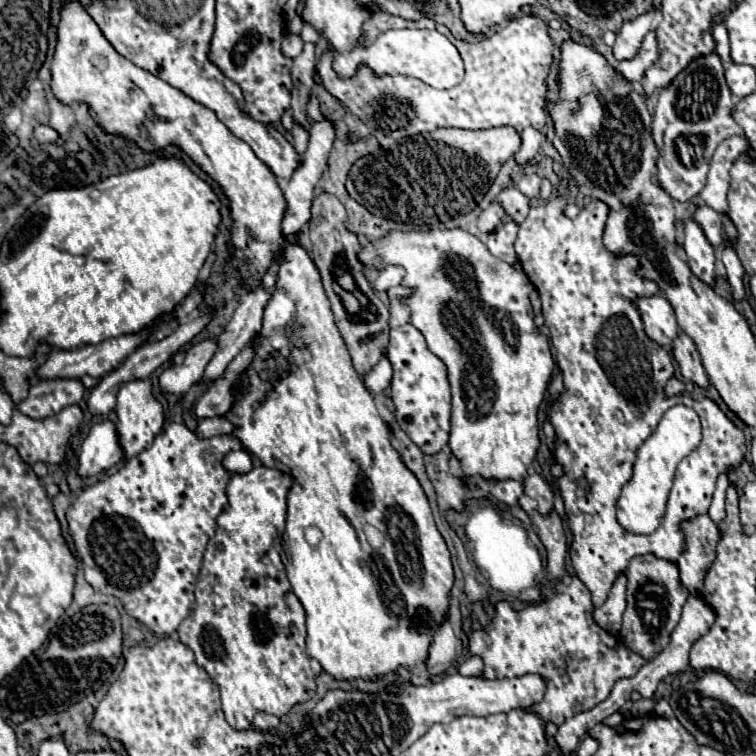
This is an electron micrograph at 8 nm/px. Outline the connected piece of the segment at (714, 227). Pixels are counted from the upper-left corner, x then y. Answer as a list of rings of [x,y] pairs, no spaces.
[[[702,204],[692,218],[702,226],[706,238],[710,240],[710,244],[714,246],[714,250],[722,248],[722,222],[720,222],[720,214],[710,210],[706,204]]]

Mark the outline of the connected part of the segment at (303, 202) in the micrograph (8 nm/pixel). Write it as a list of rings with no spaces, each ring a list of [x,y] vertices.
[[[324,120],[324,122],[316,122],[312,126],[312,132],[310,132],[310,144],[308,144],[308,150],[306,154],[302,156],[302,166],[294,172],[292,180],[288,182],[288,186],[284,188],[284,196],[288,200],[288,210],[286,210],[286,216],[284,216],[284,236],[290,238],[294,242],[294,236],[292,234],[298,234],[302,230],[302,226],[310,220],[310,204],[312,204],[312,198],[314,198],[314,190],[316,190],[316,184],[320,180],[320,176],[324,174],[326,170],[326,160],[328,160],[328,152],[332,148],[332,142],[334,142],[334,128],[332,128],[332,122],[330,120]]]

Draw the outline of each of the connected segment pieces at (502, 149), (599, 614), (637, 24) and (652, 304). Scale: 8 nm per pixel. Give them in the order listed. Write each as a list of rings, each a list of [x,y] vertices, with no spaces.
[[[500,126],[490,130],[440,128],[432,132],[432,138],[452,148],[460,148],[468,156],[482,158],[490,178],[496,178],[502,164],[510,160],[520,146],[520,134],[512,126]]]
[[[620,574],[608,594],[608,600],[594,610],[594,620],[610,634],[618,634],[624,610],[626,610],[626,576]]]
[[[652,12],[640,14],[638,18],[624,22],[622,30],[616,36],[616,44],[614,44],[614,58],[616,60],[630,60],[634,58],[634,54],[638,54],[642,38],[648,34],[652,24]]]
[[[654,294],[648,298],[636,298],[634,304],[640,312],[648,338],[660,346],[672,344],[672,340],[678,336],[678,322],[670,302],[662,294]]]

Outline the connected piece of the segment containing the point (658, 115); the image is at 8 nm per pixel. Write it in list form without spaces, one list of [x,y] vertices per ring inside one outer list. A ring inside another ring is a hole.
[[[716,52],[706,58],[694,58],[694,62],[690,62],[690,66],[686,66],[686,70],[670,82],[670,86],[660,90],[658,104],[654,108],[652,136],[660,148],[662,160],[672,170],[668,176],[658,174],[658,180],[674,200],[684,202],[700,194],[706,184],[708,162],[712,160],[716,146],[734,134],[744,136],[730,116],[732,106],[732,94],[724,80],[724,68]]]

